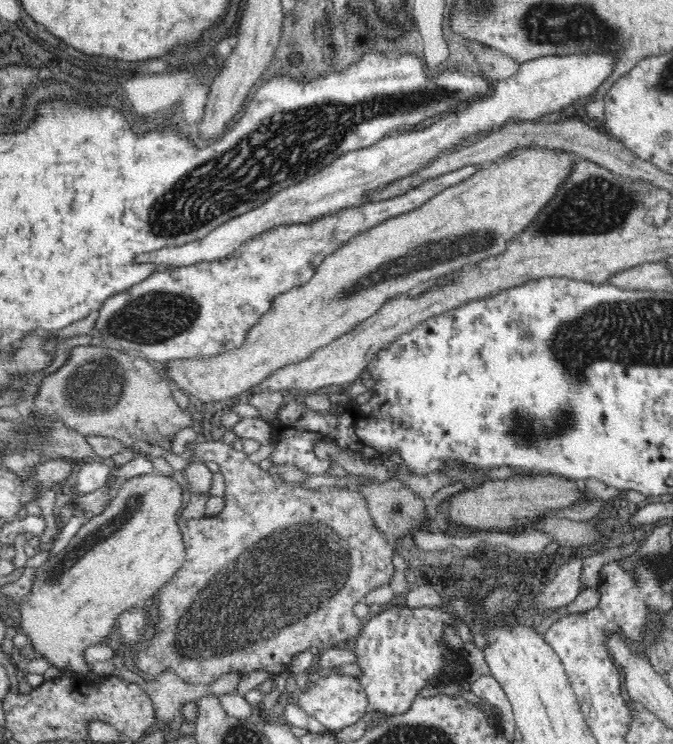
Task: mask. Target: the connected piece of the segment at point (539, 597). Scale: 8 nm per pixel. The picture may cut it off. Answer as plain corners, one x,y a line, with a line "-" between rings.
575,557
566,562
552,575
550,583
544,585
539,592
532,594
533,606
543,610
554,611
561,606
574,602
580,594
580,576
582,576
582,557

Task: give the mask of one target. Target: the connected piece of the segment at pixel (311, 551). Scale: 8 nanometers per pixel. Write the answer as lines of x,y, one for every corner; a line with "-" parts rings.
229,439
208,442
189,443
186,446
186,455
198,456
207,464
216,463
220,467
220,473
225,480
225,507
223,511
215,517
204,516
202,518
182,519
179,520
179,530
181,531
184,550
184,562
178,568
178,572
170,578
168,582
156,594
159,599
158,614
159,620
157,625
150,626
150,629
157,631
152,638
147,639
140,648
132,651
133,661
124,663
130,665
135,670
142,671
145,677
154,678
160,676
162,672
171,670
177,674
179,678
190,684
210,684
218,677
232,674
251,674
257,669
264,669
270,674
282,674
289,670
290,662
293,657
299,652
308,650
311,646
322,651
334,646
346,645
352,641
363,628
364,619
359,618
353,614
352,608
361,602
362,598
366,596
371,590
380,588
380,586
388,585
392,576
394,576
394,544
387,539
387,536
378,530
373,522
368,503
364,499
364,495
360,491
350,490
348,487
343,489
322,489
310,490
306,488
297,488
292,486
287,490
290,497
289,502
280,502
278,500
278,483
280,480
270,474
268,471
262,470
259,464
249,460
249,457
244,451
238,452
234,450
232,445
229,445

